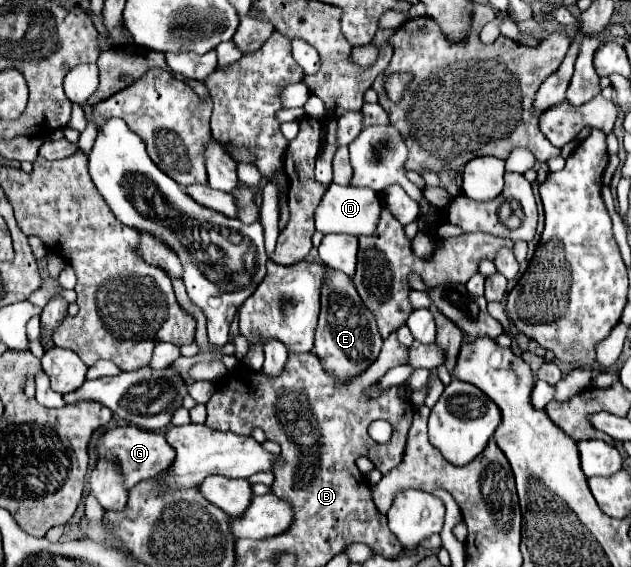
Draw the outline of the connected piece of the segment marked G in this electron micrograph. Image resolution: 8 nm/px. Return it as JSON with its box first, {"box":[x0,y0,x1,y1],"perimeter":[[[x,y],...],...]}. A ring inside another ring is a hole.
{"box":[97,425,175,489],"perimeter":[[[125,425],[125,427],[115,427],[109,429],[101,439],[97,447],[97,457],[99,459],[115,459],[121,471],[125,473],[125,487],[131,489],[143,479],[159,479],[163,473],[167,473],[173,465],[175,459],[175,449],[165,441],[161,433],[155,431],[145,431],[135,425]]]}

